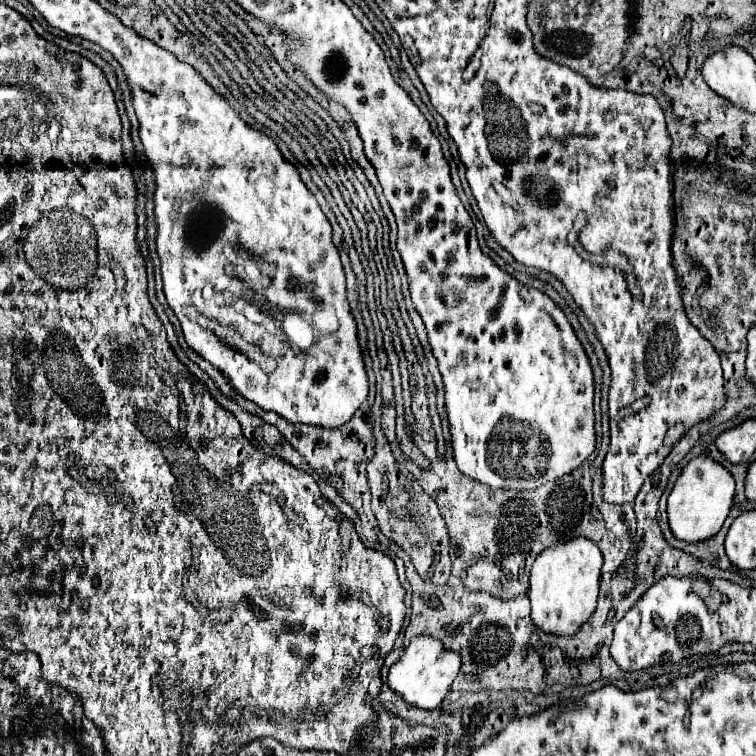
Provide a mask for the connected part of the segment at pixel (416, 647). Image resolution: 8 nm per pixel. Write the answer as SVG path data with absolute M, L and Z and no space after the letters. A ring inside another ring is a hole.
M420 635L414 637L408 643L408 647L404 647L402 657L390 667L388 685L392 691L400 693L408 705L416 705L420 709L436 709L442 703L446 691L450 689L454 677L458 675L458 669L460 669L458 653L444 649L442 641L436 637Z

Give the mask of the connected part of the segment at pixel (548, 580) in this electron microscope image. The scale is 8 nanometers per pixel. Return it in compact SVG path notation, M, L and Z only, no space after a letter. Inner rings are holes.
M586 537L568 543L556 543L538 555L530 573L528 597L532 603L532 621L546 633L574 635L594 613L600 585L602 553L598 545Z

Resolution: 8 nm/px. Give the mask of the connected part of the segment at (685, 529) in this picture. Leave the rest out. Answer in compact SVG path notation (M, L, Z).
M710 457L692 459L678 477L668 497L668 521L672 533L686 543L700 543L714 537L724 525L734 501L732 473Z

